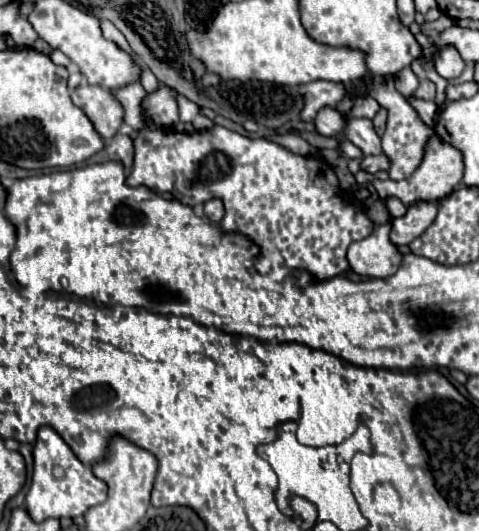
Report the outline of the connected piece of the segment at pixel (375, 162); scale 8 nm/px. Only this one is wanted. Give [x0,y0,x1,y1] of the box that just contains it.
[361,153,391,173]

